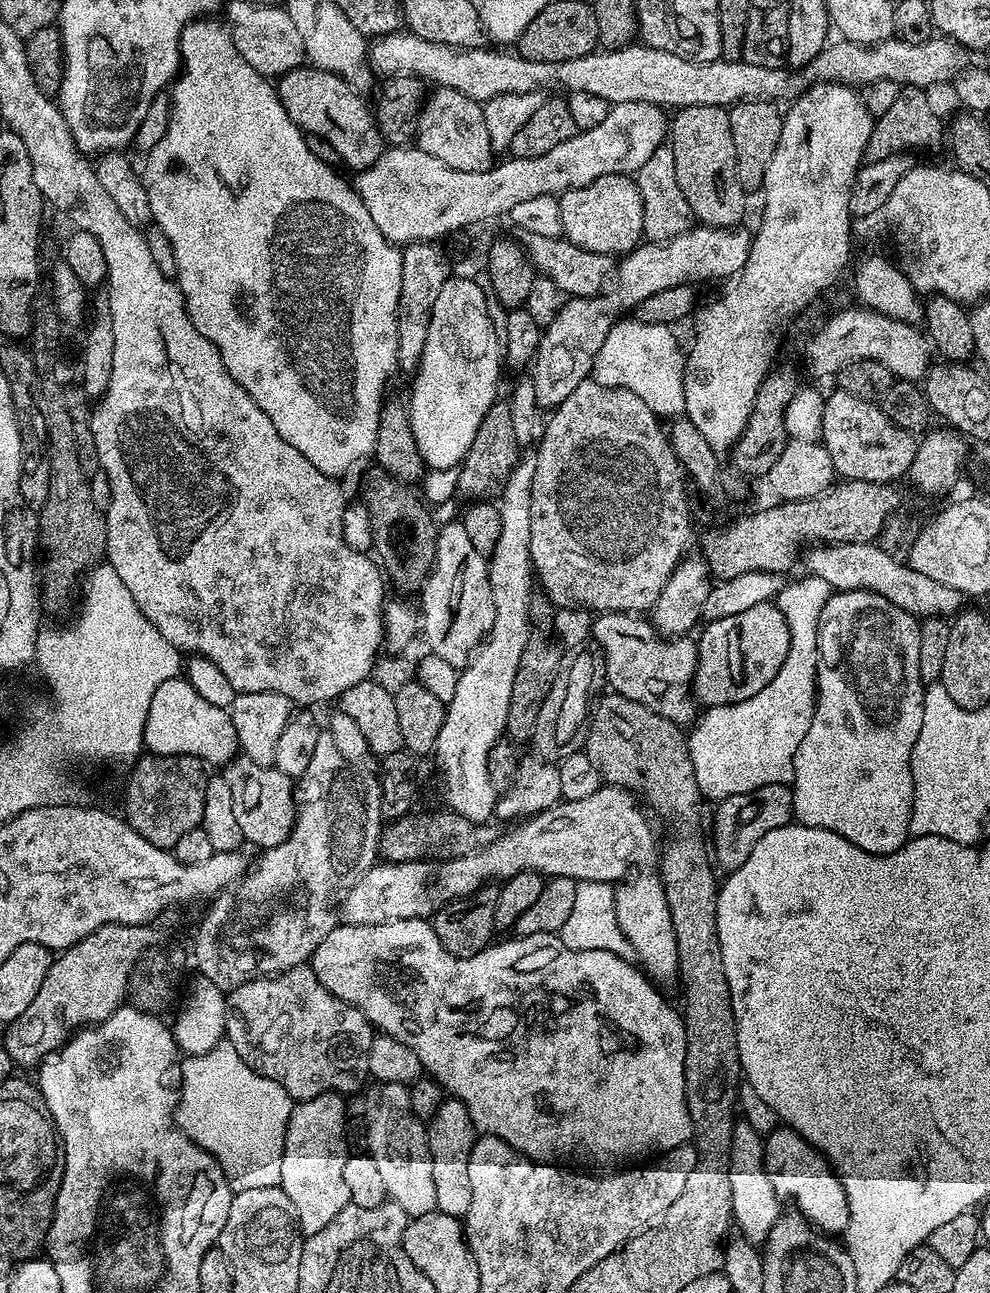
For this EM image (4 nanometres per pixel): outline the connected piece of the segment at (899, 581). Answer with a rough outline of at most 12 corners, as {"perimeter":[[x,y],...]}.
{"perimeter":[[817,543],[807,571],[917,618],[952,618],[961,592],[879,543]]}

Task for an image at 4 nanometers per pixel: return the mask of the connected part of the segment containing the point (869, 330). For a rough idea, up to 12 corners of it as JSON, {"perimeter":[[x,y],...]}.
{"perimeter":[[863,306],[809,338],[812,376],[877,360],[896,380],[923,381],[934,349],[917,325]]}

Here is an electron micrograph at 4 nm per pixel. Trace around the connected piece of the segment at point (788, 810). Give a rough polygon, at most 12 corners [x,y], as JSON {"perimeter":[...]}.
{"perimeter":[[789,785],[715,805],[710,848],[738,870],[770,830],[793,823]]}

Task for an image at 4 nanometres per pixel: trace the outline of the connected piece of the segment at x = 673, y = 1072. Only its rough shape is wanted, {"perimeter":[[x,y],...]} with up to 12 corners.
{"perimeter":[[556,934],[310,967],[529,1160],[689,1143],[683,1015]]}

